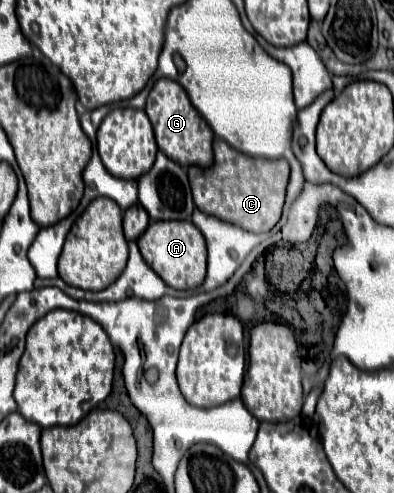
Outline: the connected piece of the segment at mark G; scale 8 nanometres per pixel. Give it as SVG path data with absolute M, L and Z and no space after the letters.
M158 79L148 95L146 101L146 113L152 121L158 149L164 151L172 161L190 167L210 167L214 153L212 153L212 139L214 131L208 127L208 123L198 115L194 105L190 103L186 91L180 87L180 83L172 79Z

